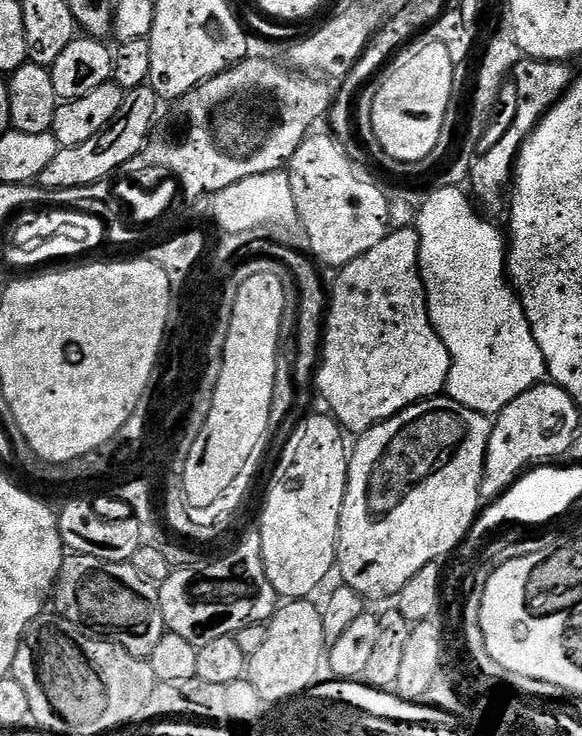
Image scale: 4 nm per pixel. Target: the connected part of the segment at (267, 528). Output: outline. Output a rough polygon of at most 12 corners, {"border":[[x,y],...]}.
{"border":[[305,415],[258,531],[285,601],[336,568],[350,448]]}

